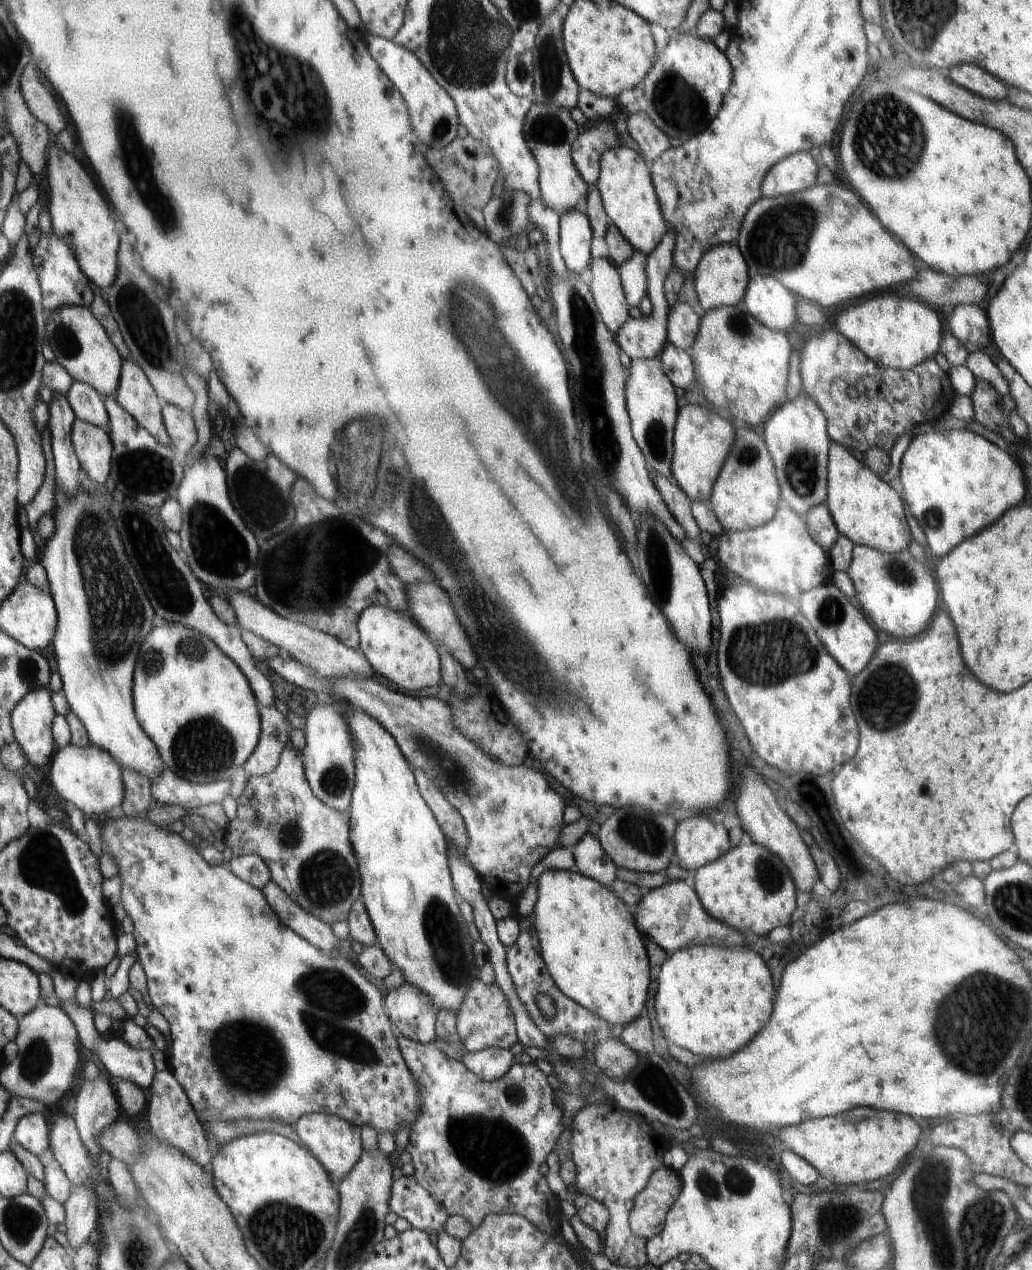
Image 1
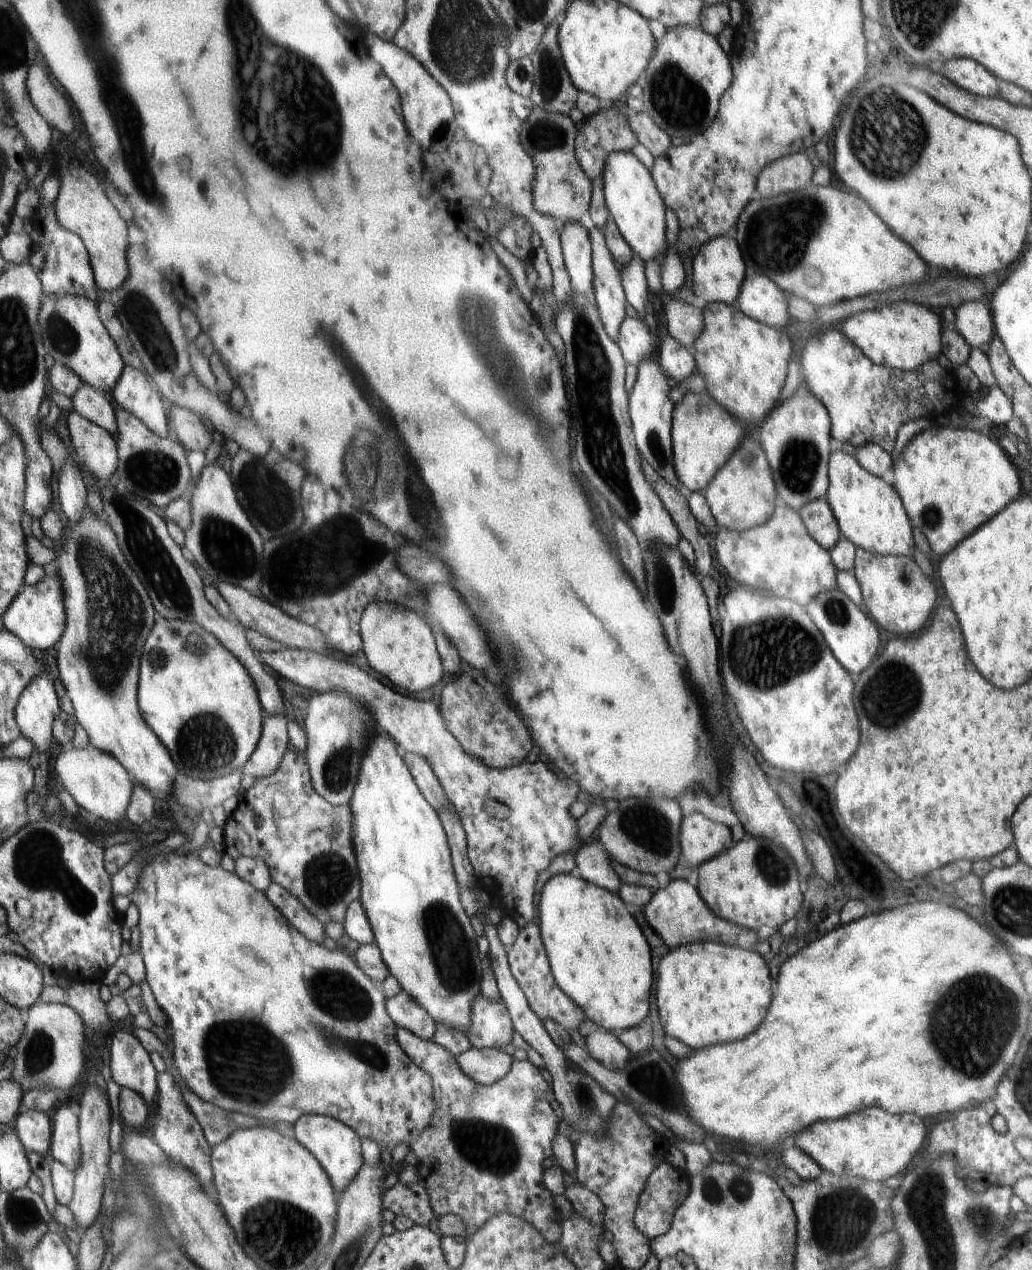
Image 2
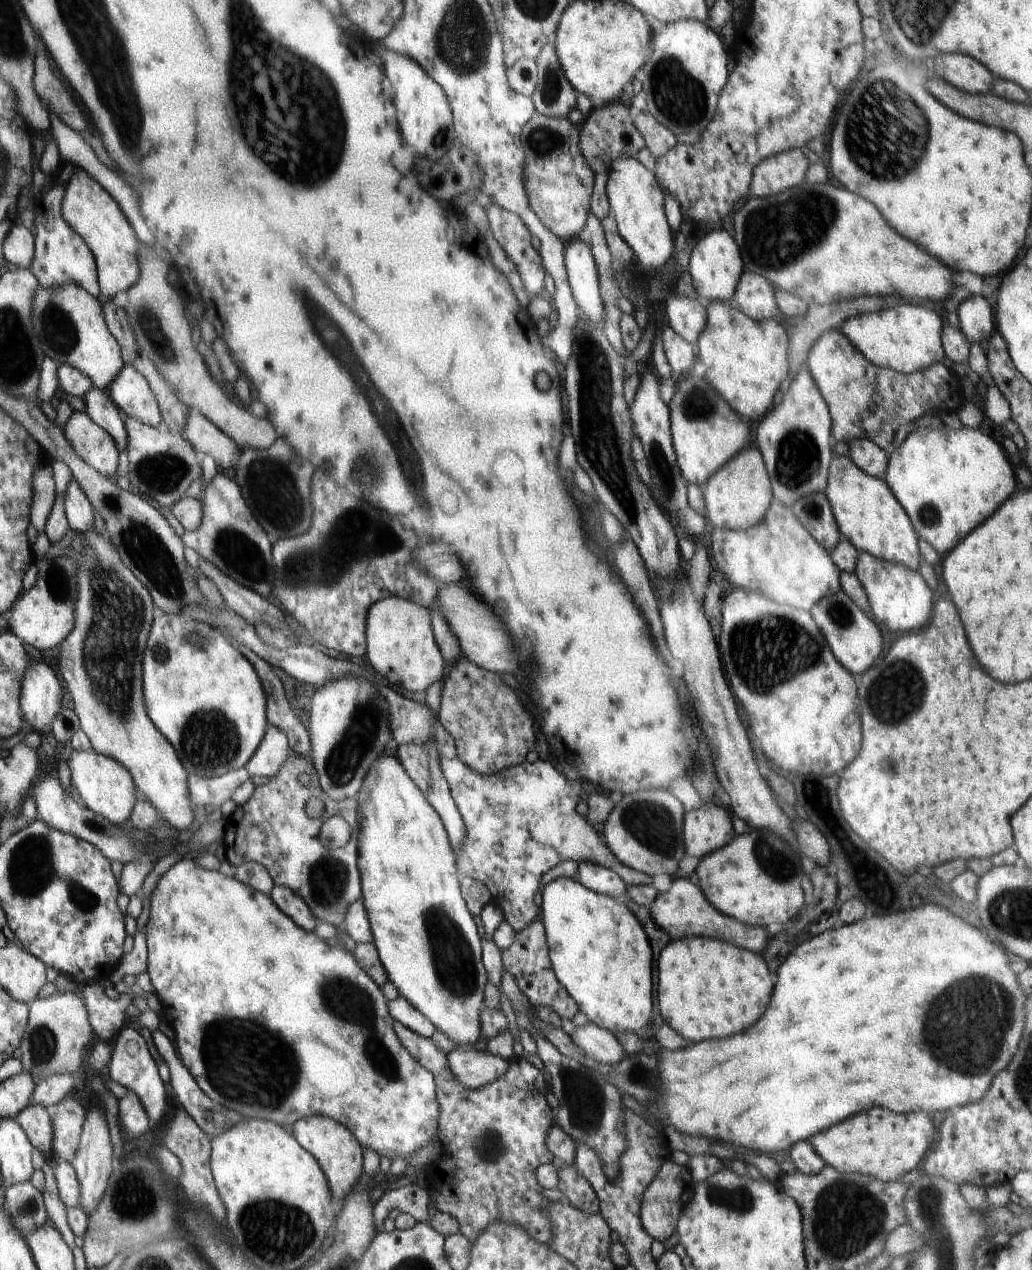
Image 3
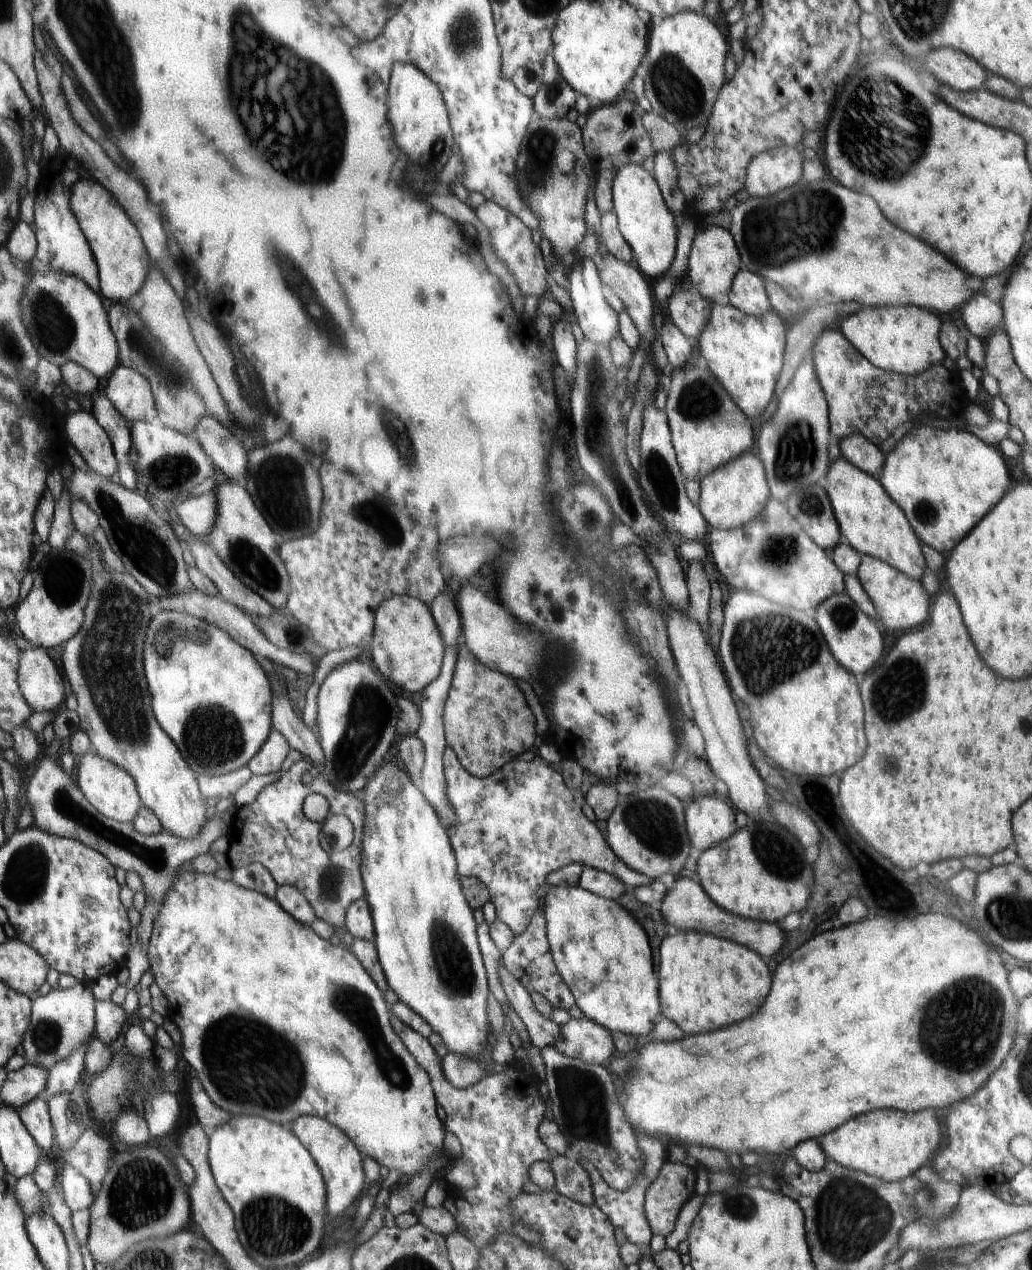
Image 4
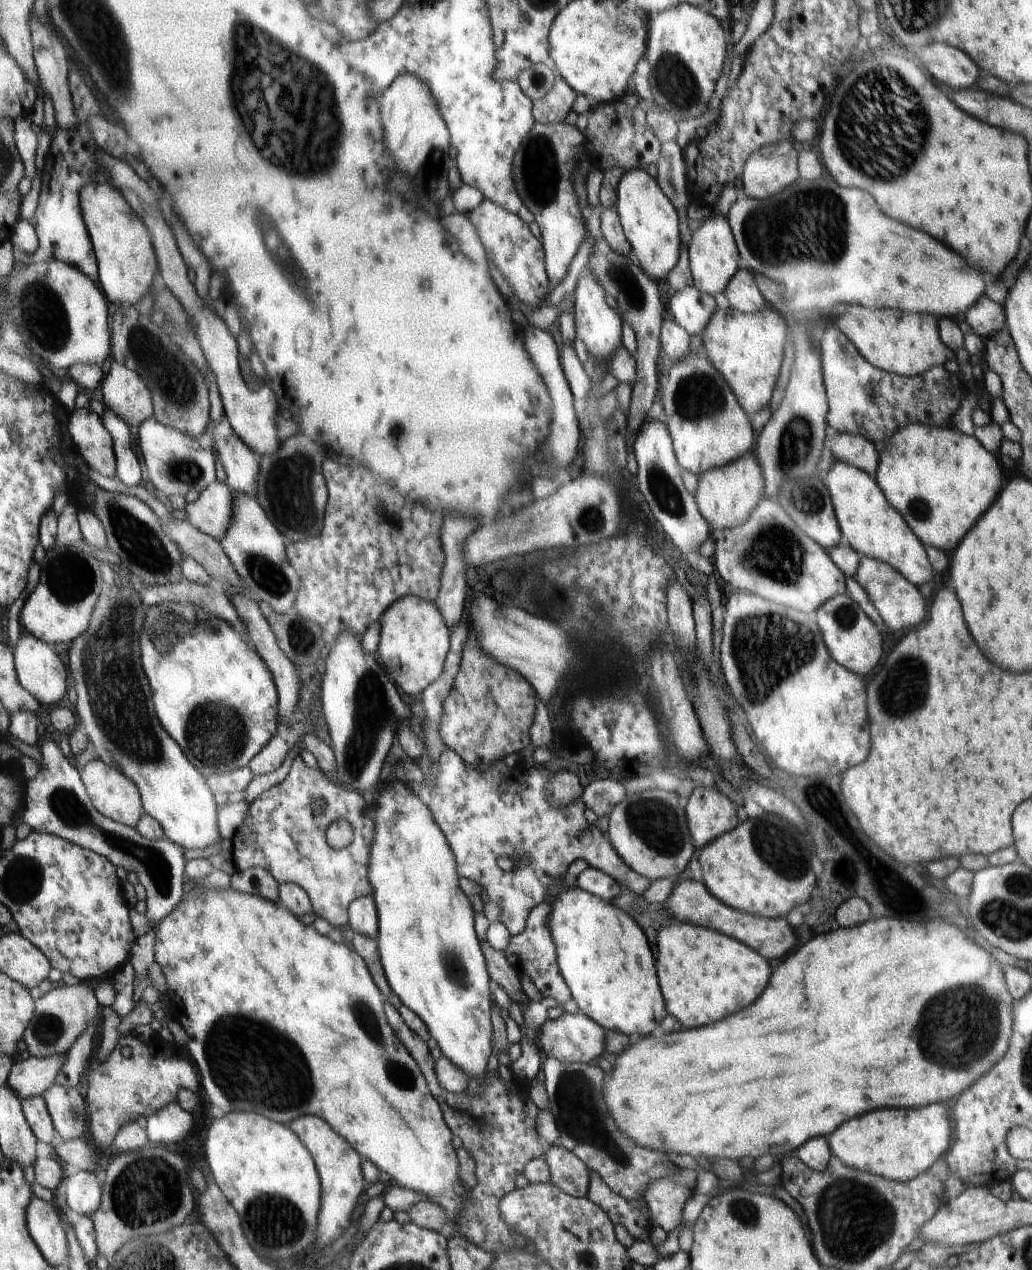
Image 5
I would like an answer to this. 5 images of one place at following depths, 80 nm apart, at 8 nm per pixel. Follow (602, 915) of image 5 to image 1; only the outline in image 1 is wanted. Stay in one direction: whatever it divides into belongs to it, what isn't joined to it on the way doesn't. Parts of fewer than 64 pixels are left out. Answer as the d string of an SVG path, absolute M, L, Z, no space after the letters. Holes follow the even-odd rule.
M547 869L538 879L537 900L532 914L535 914L533 930L538 935L543 958L557 986L609 1026L628 1025L636 1020L646 1002L650 964L640 932L624 902L609 887L574 869Z

